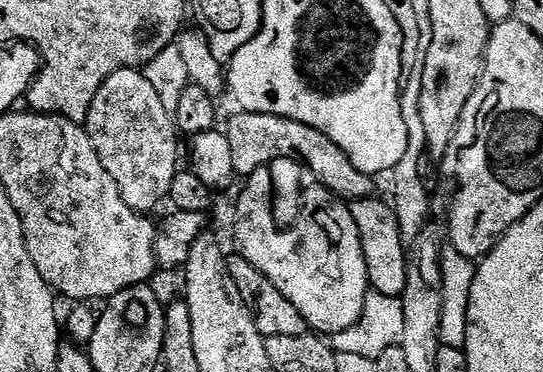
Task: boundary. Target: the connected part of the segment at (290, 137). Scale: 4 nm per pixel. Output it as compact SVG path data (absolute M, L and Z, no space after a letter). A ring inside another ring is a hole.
M241 110L235 113L224 131L232 150L232 166L239 177L251 176L256 170L273 165L273 160L299 160L314 175L311 177L317 183L324 185L343 202L364 199L374 192L375 181L372 177L356 170L348 154L344 154L344 150L340 150L328 134L320 134L320 130L312 126L304 126L283 116Z

